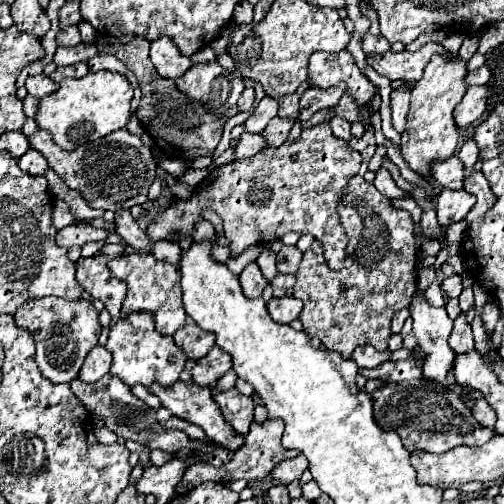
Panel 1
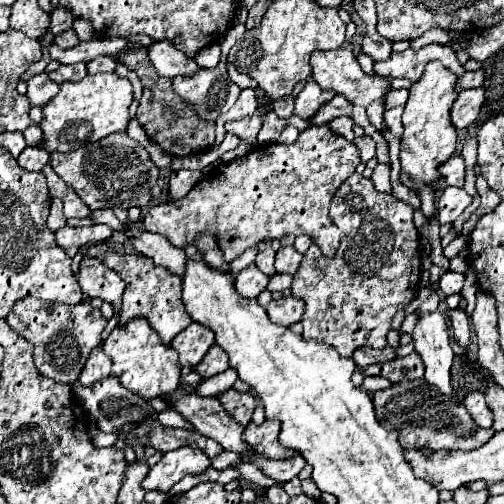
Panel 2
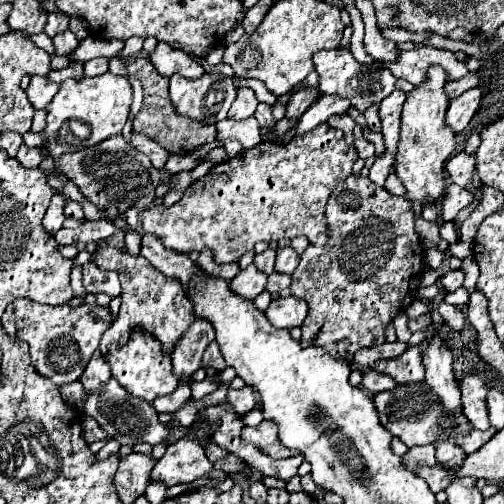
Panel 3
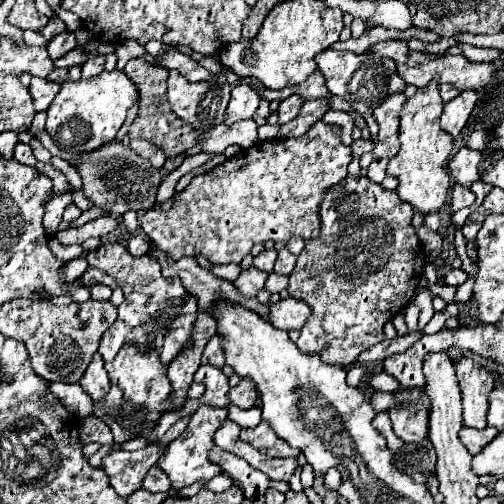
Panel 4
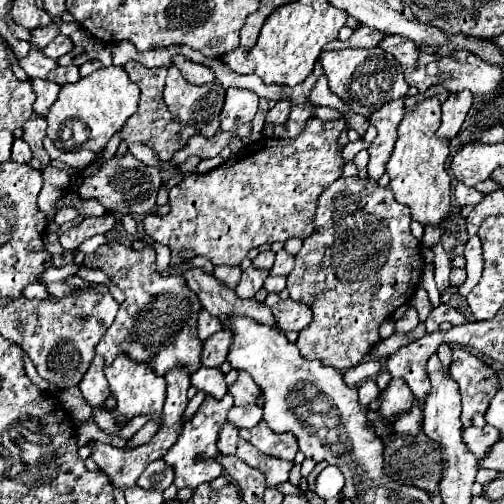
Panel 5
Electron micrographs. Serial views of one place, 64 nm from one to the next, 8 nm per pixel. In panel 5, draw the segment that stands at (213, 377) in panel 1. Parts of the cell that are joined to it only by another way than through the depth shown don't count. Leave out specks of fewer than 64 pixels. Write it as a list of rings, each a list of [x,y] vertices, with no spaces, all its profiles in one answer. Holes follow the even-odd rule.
[[[222,328],[222,330],[216,332],[214,336],[210,336],[210,338],[204,342],[202,364],[204,364],[204,366],[220,368],[222,362],[226,360],[226,354],[228,354],[230,342],[232,342],[232,332],[226,330],[226,328]]]

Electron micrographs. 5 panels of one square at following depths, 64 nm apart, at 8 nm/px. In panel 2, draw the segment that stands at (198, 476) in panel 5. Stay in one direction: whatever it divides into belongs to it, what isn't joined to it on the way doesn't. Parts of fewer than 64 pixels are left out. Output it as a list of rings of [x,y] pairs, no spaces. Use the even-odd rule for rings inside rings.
[[[184,446],[178,450],[170,450],[162,456],[162,460],[150,468],[144,478],[144,490],[162,490],[168,492],[176,482],[180,482],[186,474],[202,474],[210,468],[210,458],[192,446]]]

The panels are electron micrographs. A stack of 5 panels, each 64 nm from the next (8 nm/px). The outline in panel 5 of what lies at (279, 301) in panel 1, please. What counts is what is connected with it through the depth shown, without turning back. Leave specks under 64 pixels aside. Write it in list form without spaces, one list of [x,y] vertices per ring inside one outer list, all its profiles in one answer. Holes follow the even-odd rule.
[[[280,300],[274,308],[272,308],[272,314],[276,318],[276,324],[278,328],[282,328],[284,332],[288,330],[304,330],[310,320],[312,320],[312,310],[302,304],[302,302],[294,302],[294,300]]]

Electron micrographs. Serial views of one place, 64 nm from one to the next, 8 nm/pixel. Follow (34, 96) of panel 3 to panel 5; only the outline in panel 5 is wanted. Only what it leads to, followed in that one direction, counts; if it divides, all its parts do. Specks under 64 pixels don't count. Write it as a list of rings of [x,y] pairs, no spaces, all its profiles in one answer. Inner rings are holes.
[[[32,80],[32,88],[36,92],[36,102],[32,106],[34,114],[48,114],[50,106],[56,102],[58,98],[58,92],[60,92],[60,86],[58,84],[52,84],[50,80]]]

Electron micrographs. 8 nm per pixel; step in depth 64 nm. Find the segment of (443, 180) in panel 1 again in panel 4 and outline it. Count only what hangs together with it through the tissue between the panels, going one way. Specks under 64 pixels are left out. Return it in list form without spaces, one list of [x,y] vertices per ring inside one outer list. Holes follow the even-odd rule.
[[[460,148],[458,154],[448,162],[448,172],[450,176],[462,184],[462,186],[472,186],[474,182],[482,180],[484,170],[488,170],[496,160],[500,160],[502,150],[492,150],[488,156],[480,150],[470,150],[470,148]]]

